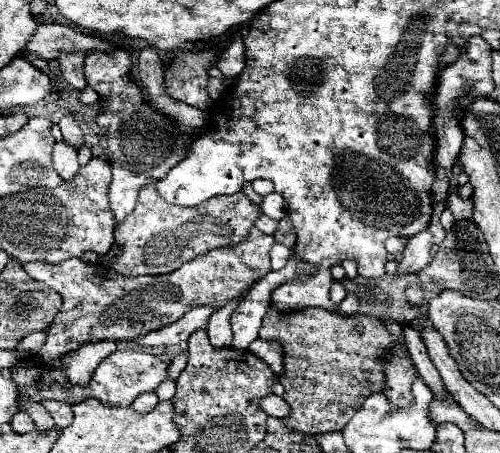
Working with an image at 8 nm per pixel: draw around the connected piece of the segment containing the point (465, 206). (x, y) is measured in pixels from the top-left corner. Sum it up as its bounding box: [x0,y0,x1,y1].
[447,191,473,221]

